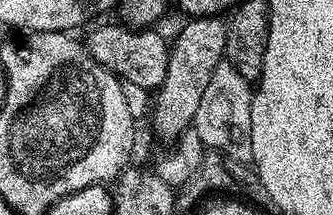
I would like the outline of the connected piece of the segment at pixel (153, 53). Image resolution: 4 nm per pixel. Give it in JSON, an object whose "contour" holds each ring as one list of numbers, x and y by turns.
{"contour":[[115,23,96,28,87,39,84,39,87,53,131,88,132,86,151,87,151,89,161,87,168,73,170,56,168,39,165,39,160,32,154,31,158,29,135,29,129,25]]}

